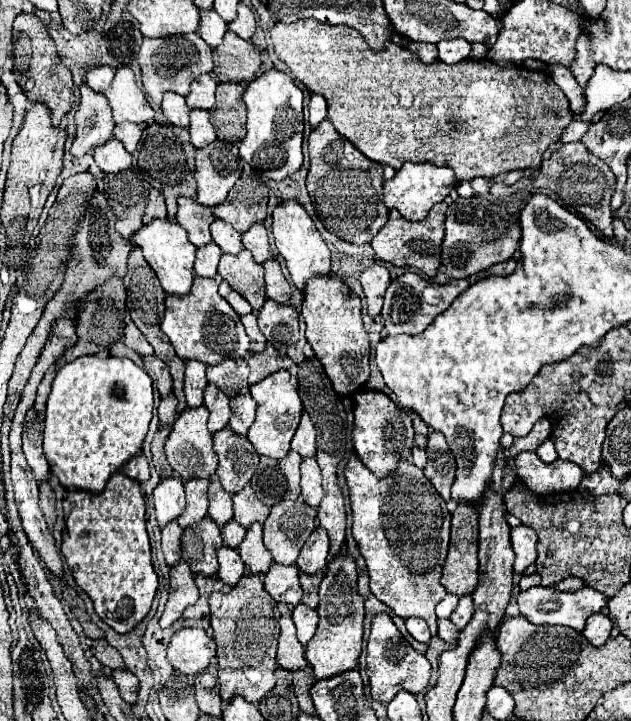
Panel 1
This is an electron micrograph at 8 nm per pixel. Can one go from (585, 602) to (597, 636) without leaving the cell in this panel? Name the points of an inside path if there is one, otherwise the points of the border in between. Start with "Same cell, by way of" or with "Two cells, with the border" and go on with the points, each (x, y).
Two cells, with the border (582, 633), (585, 629), (586, 621), (589, 619), (589, 616), (591, 616), (591, 614), (601, 612)

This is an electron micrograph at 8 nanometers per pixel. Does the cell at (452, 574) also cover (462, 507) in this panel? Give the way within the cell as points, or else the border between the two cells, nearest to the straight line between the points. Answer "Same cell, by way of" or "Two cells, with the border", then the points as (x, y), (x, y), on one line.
Same cell, by way of (451, 558), (462, 533)

